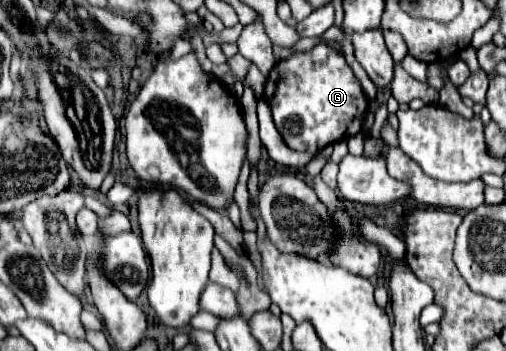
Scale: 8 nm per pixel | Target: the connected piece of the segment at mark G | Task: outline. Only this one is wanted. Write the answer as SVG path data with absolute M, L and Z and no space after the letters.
M317 44L307 52L295 52L273 66L265 82L265 102L273 112L275 126L291 150L317 154L325 146L361 132L369 100L353 74L343 52Z

